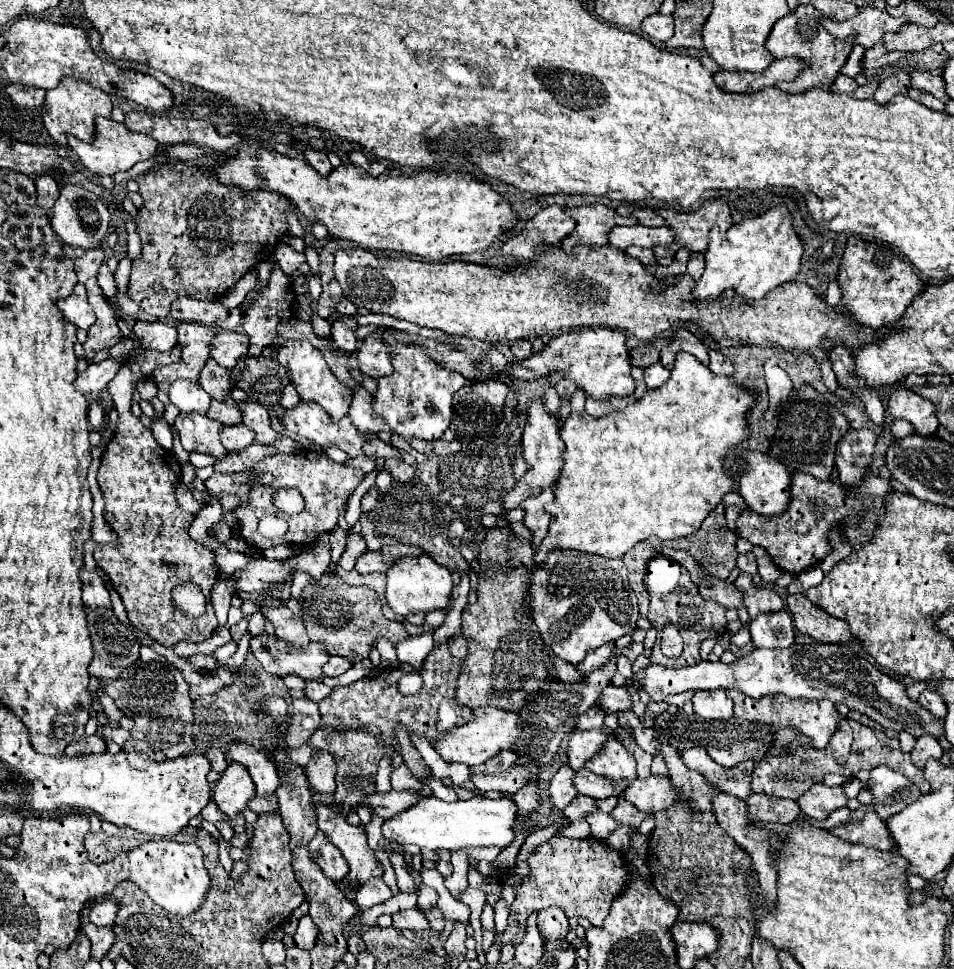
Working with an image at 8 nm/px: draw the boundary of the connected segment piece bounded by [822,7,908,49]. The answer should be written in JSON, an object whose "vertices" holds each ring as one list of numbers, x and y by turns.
{"vertices":[[866,7,862,9,856,17,852,19,846,19,846,21,830,21,830,19,822,19,824,27,830,31,830,35,838,37,838,39,846,39,848,35,856,33,856,43,864,45,866,49,874,47,886,33,890,31,900,31,900,27,904,23,908,23,908,19,900,17,900,19,894,19,890,17,886,11,880,11,880,9,872,9,872,7]]}

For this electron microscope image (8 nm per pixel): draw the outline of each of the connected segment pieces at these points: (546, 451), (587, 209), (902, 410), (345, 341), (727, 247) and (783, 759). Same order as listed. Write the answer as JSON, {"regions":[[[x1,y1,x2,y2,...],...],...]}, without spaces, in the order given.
{"regions":[[[534,399,530,401,530,405,524,409,526,415,526,427,522,431,522,449,524,449,524,457,530,463,530,471,528,475,524,475,524,479,520,479,514,487,514,491,510,491,504,497,504,507,512,509,518,507,526,497,532,497,536,493,540,493,544,487,552,487,560,475,560,467,564,465,562,461,562,451,564,451,564,441,560,439,560,429,558,429,558,421,560,417,550,413,544,407,542,399]],[[600,203,572,207,568,213,576,219,576,227,562,241,564,251,574,249,574,245,606,245,610,229,624,225,624,217,620,217,612,207]],[[898,387,892,391,888,413,898,419,908,419,914,425,916,433,922,437,930,437,938,429,934,403,916,395,906,387]],[[340,315,338,319,332,319,332,335,330,337,336,341,338,347,352,353,356,349,356,329,358,329,358,323,354,317]],[[782,205,760,217,744,219,732,225,728,231,712,227,704,257,706,271,694,287,694,299,720,297,728,289,746,299,762,299,764,293,784,281,792,281,798,275,802,243,792,229,792,217,788,215,788,209]],[[840,719,836,733,832,735,830,743,824,749,798,749,794,755,780,755,780,757,768,757,756,763,754,769,754,793,766,793,774,797,784,799,798,799,802,793,806,793,810,787,808,783,818,783,826,773,838,773,842,777,854,777,860,769,874,769,878,765,886,765,894,771,900,771,904,777,908,777,912,783,920,787,922,793,930,793,930,783,924,779,922,769,910,763,910,755,900,751,898,739,888,737,880,729,864,727,850,719]]]}

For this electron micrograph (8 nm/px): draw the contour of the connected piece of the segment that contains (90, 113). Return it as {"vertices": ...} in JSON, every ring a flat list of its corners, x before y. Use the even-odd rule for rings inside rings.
{"vertices":[[62,79,62,83,56,89,50,89,46,93,46,101,42,105,42,123,50,137,56,139,59,145,67,146,67,135,74,135,84,143,90,143,94,139,94,119,98,115,110,117,110,111,112,111,112,103,108,93,84,81]]}

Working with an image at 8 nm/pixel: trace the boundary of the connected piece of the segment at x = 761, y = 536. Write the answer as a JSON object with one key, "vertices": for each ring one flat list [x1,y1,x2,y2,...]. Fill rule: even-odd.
{"vertices":[[802,471,792,473,792,503,788,503,788,511,784,511,784,515,770,515,770,517,762,517,752,511,744,511,736,521,736,531,742,539,748,539,752,545,766,549,778,569,798,575,802,569,818,565,830,553,830,545,828,545,830,529,846,527,846,535,848,535,848,541,852,547,856,547,862,539,868,539,868,535,872,535,872,531,876,527,876,519,880,519,880,515,884,515,884,499,890,491,892,491,892,487,890,487,888,479,882,479,882,477,874,475,872,471,864,473,862,483,854,491,844,489,840,481,830,481,830,479,818,481,816,477,802,473],[861,511,864,513,862,519,858,517,858,513]]}

